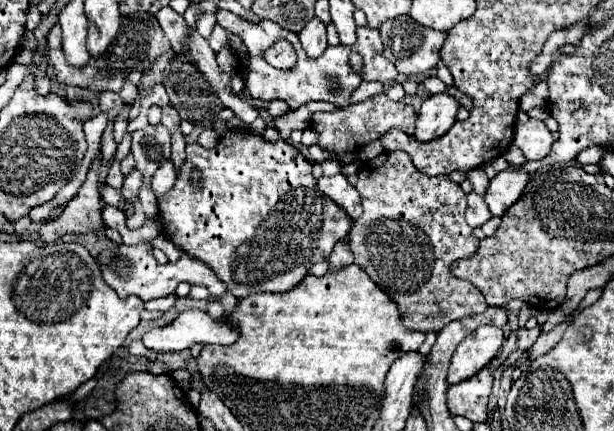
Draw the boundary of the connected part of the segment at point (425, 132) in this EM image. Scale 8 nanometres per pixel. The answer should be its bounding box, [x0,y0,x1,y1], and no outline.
[415,92,461,142]

